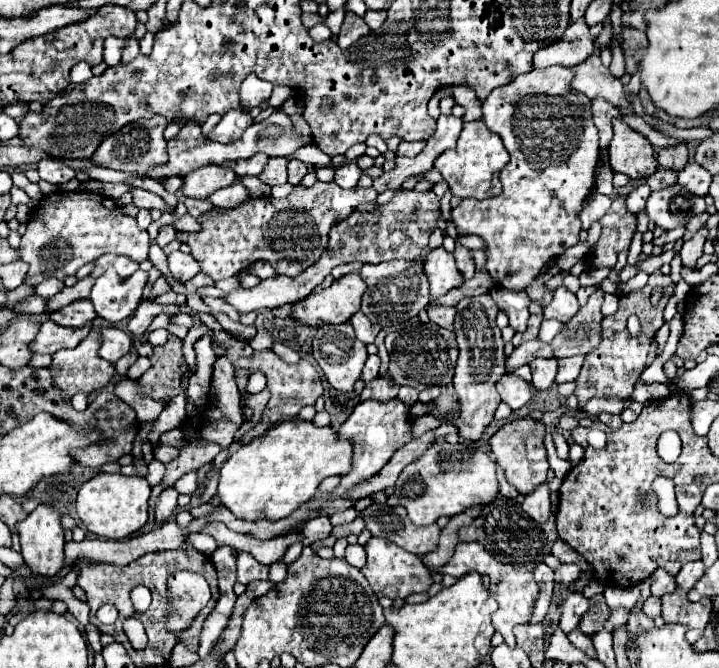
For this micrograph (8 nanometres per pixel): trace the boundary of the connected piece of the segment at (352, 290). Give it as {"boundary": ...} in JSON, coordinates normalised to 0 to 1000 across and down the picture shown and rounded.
{"boundary":[[[497,409],[480,412],[463,421],[460,430],[435,436],[430,448],[408,454],[405,475],[427,490],[444,490],[449,484],[469,487],[488,478],[499,466],[502,442],[508,439],[508,424]]]}

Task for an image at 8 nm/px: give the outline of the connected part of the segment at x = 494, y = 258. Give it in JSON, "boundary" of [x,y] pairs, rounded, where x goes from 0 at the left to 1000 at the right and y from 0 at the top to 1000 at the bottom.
{"boundary":[[[761,100],[761,103],[741,103],[736,112],[722,112],[719,118],[713,118],[711,124],[705,124],[702,130],[691,130],[688,136],[680,139],[680,145],[672,151],[672,181],[675,187],[691,199],[702,214],[702,223],[711,232],[711,241],[697,253],[697,274],[700,274],[700,286],[691,295],[680,295],[680,298],[644,298],[641,307],[636,313],[630,313],[630,334],[636,340],[638,349],[658,349],[666,352],[675,364],[675,382],[677,382],[677,394],[675,403],[680,406],[680,412],[686,415],[686,421],[708,436],[727,436],[766,391],[772,391],[777,382],[783,382],[786,373],[797,370],[805,364],[805,346],[808,346],[808,331],[805,331],[805,319],[811,313],[811,301],[819,295],[825,274],[828,274],[828,253],[833,244],[833,199],[830,190],[825,187],[822,169],[819,169],[819,148],[803,136],[797,136],[791,130],[791,118],[797,118],[797,109],[791,100]]]}

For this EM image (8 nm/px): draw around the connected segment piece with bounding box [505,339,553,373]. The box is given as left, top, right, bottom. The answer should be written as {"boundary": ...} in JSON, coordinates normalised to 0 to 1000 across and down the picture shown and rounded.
{"boundary":[[[750,507],[730,510],[727,516],[716,519],[711,531],[705,531],[705,537],[702,537],[705,558],[713,558],[713,555],[722,552],[725,546],[733,546],[733,543],[739,543],[739,540],[747,537],[747,534],[758,534],[758,537],[769,534],[766,519],[764,519],[761,513],[755,513],[755,510],[750,510]]]}

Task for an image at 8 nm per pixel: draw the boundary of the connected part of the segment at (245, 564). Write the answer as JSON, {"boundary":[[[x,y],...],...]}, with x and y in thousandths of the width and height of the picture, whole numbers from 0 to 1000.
{"boundary":[[[332,828],[332,834],[330,834],[330,870],[332,870],[332,873],[346,876],[349,870],[371,867],[371,858],[374,858],[374,849],[357,843],[357,840],[352,837],[352,831],[346,831],[346,828]]]}

